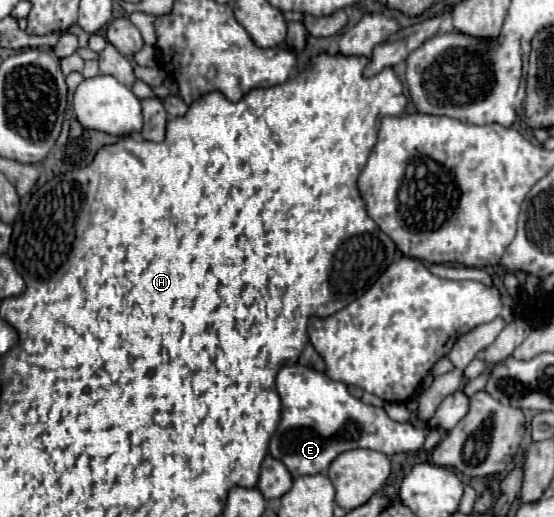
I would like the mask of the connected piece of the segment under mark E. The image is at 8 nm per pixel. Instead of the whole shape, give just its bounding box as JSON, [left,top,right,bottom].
[269,364,425,478]

